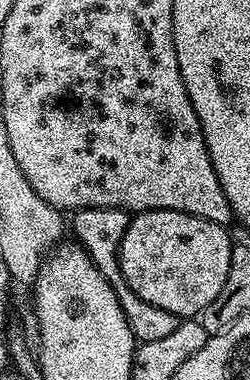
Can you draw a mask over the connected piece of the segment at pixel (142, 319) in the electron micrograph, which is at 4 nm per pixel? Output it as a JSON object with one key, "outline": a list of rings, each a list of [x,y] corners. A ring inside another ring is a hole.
{"outline":[[[80,208],[73,213],[74,236],[73,239],[84,249],[91,263],[101,270],[102,277],[109,280],[114,287],[114,294],[122,307],[126,320],[130,323],[130,329],[134,331],[135,341],[156,342],[156,338],[165,338],[172,334],[180,322],[179,317],[173,316],[168,310],[160,310],[160,306],[152,306],[152,302],[144,302],[126,284],[122,277],[122,271],[118,265],[118,251],[122,245],[124,234],[128,230],[132,219],[131,213],[123,208]]]}

